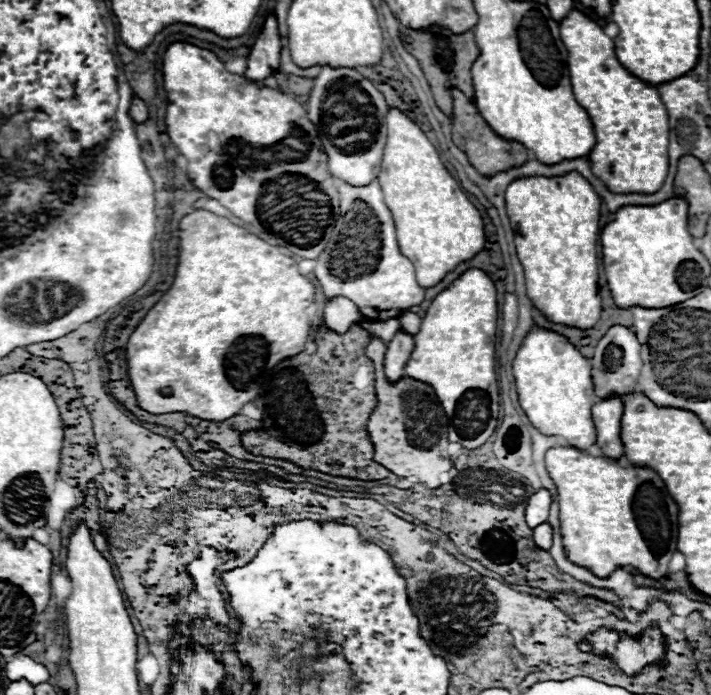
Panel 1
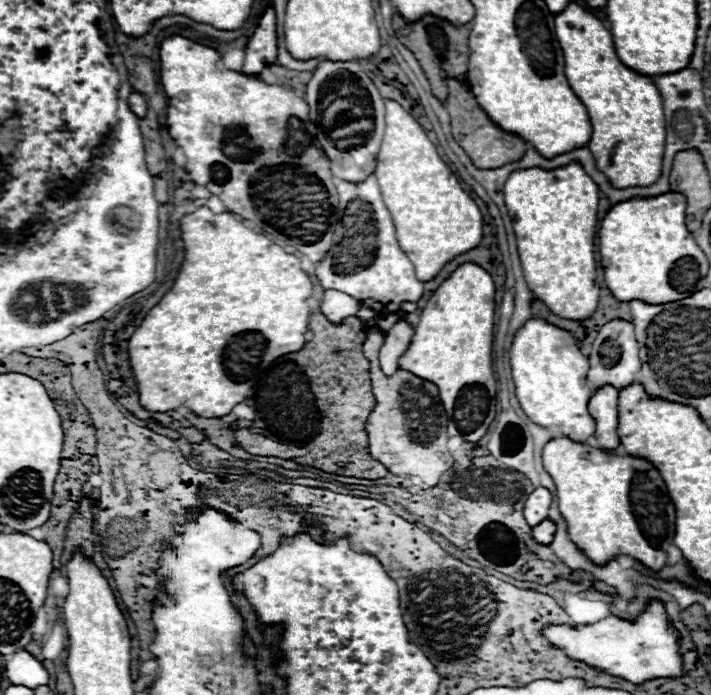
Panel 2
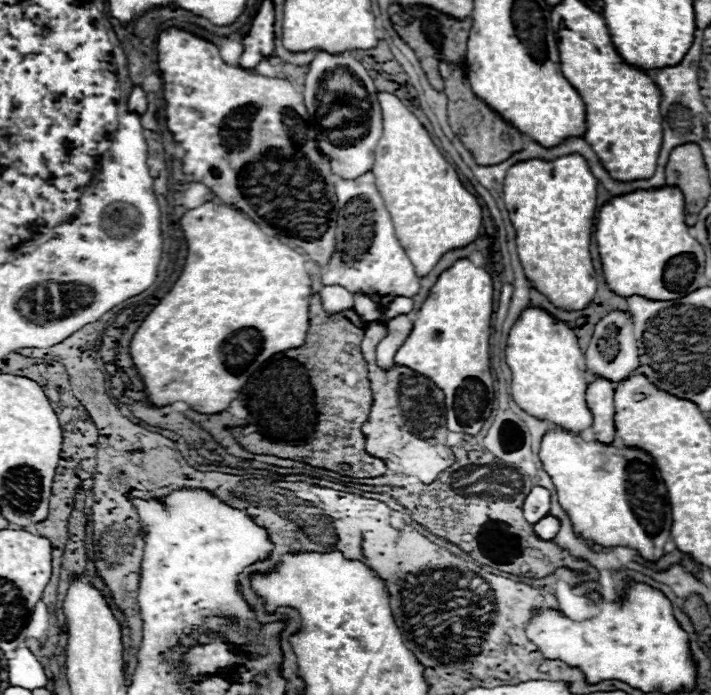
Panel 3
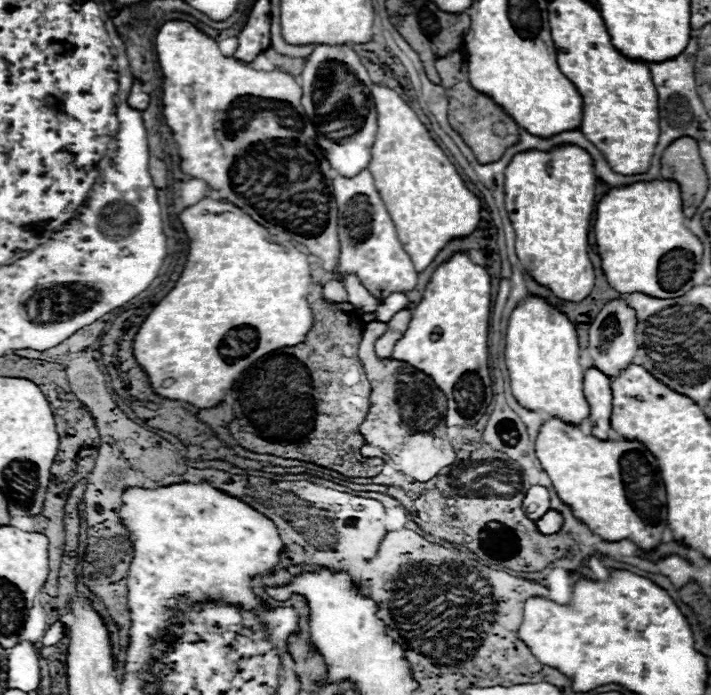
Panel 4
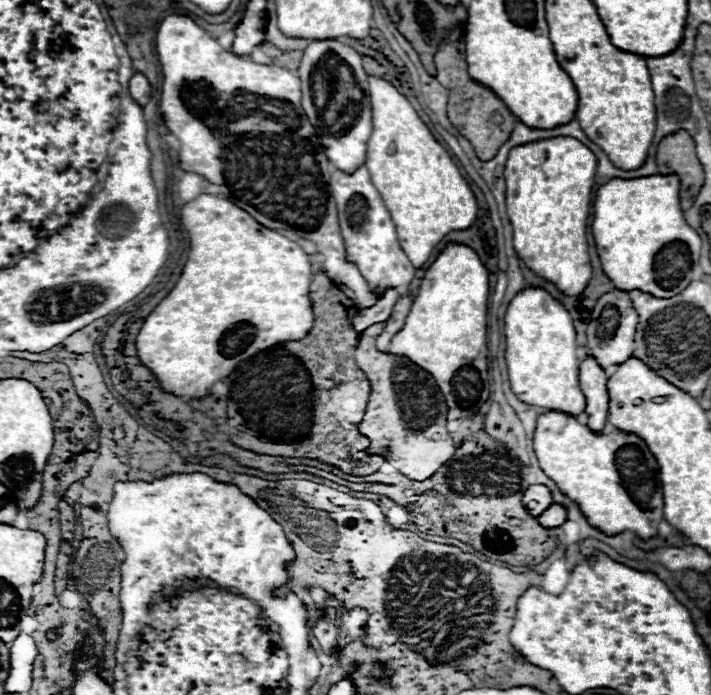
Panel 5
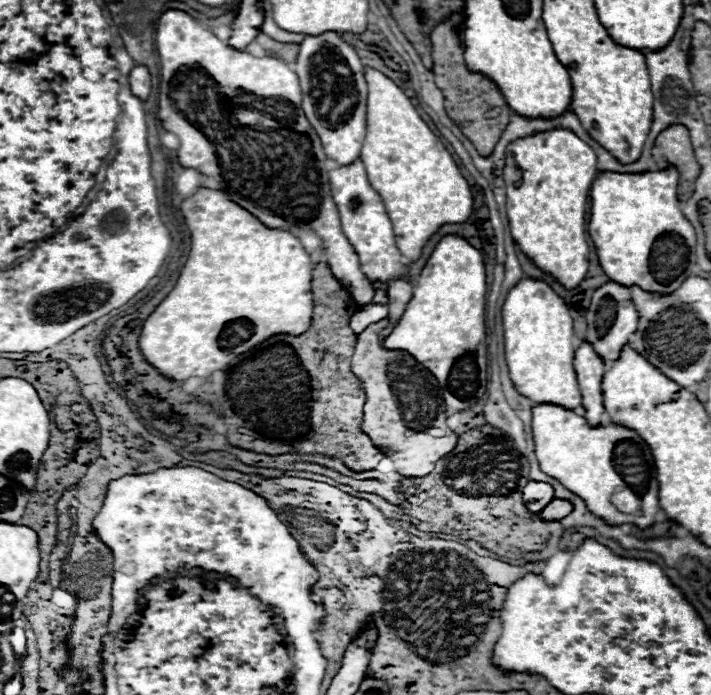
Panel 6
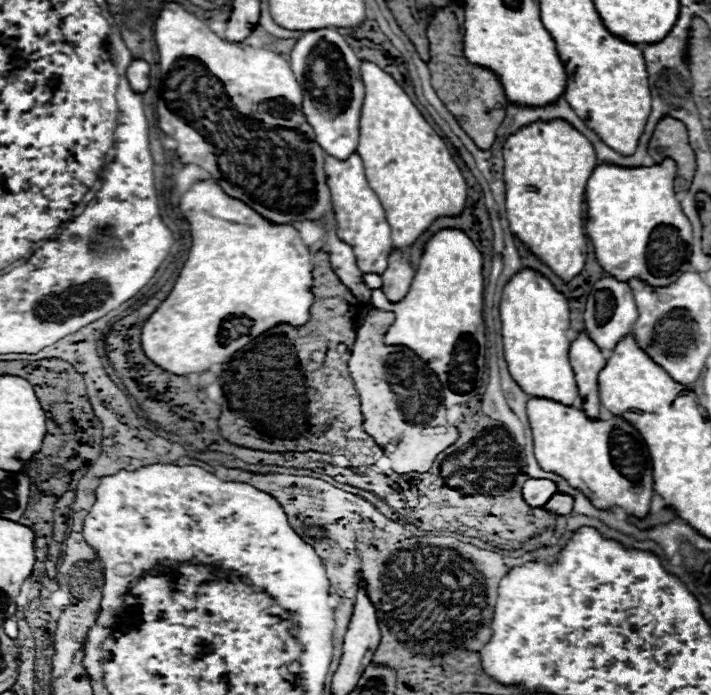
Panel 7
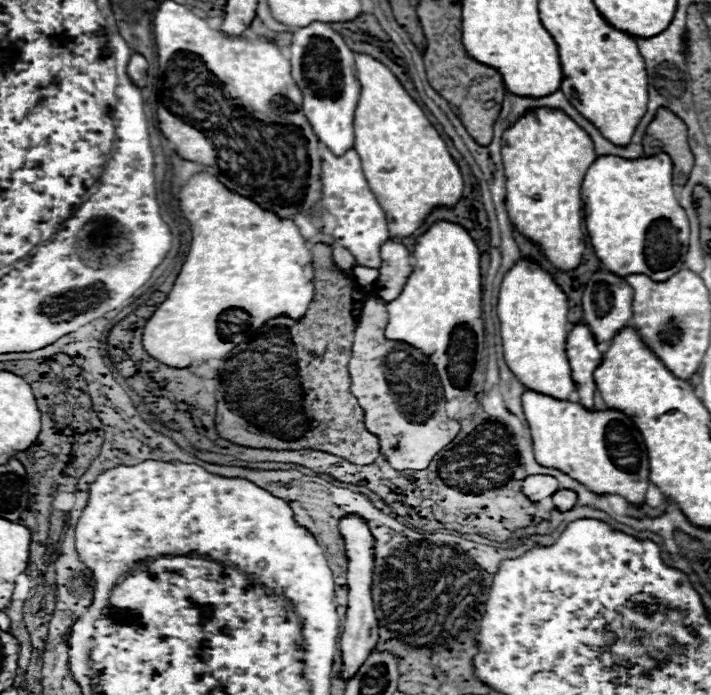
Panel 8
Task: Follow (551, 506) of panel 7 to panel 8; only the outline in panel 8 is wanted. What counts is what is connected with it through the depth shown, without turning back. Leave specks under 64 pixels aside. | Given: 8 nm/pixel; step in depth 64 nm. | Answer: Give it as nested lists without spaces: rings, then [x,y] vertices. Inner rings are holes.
[[[558,490],[556,494],[552,494],[552,500],[554,500],[554,506],[560,512],[564,512],[564,510],[570,510],[572,506],[576,506],[578,494],[574,490]]]

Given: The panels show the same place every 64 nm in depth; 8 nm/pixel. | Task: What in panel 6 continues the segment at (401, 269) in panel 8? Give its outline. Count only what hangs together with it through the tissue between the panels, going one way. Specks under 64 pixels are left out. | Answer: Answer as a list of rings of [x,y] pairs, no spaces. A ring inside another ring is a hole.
[[[410,278],[388,280],[386,294],[388,294],[388,300],[390,300],[390,324],[388,324],[386,330],[382,330],[382,342],[390,334],[390,330],[396,326],[400,314],[404,312],[404,306],[412,298],[412,282],[410,282]]]

